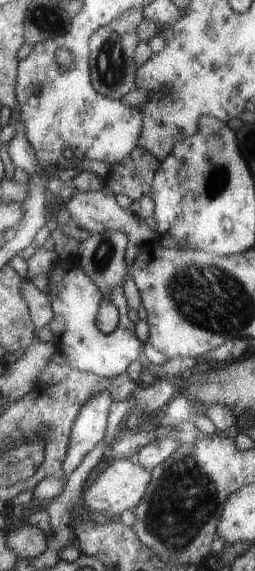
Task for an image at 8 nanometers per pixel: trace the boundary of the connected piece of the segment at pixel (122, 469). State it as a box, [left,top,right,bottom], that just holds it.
[85,459,153,514]

